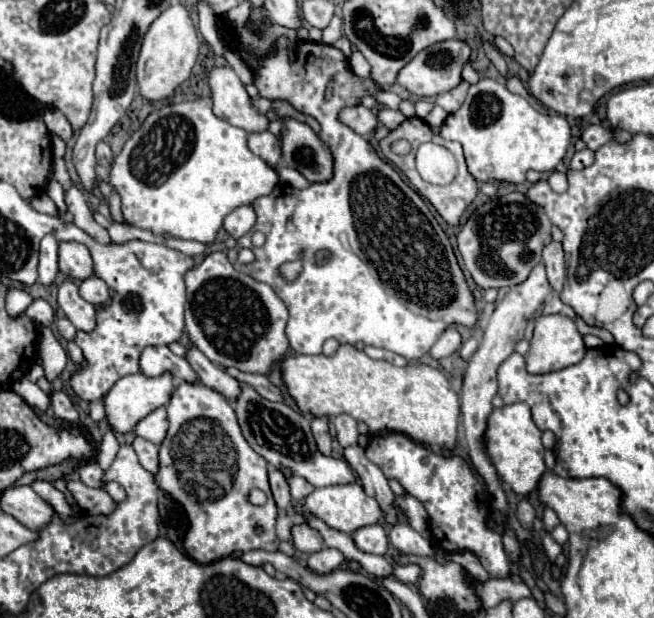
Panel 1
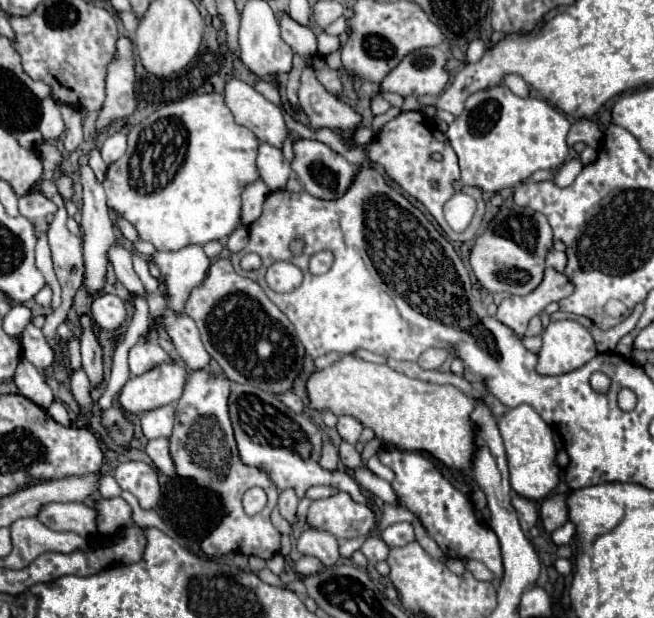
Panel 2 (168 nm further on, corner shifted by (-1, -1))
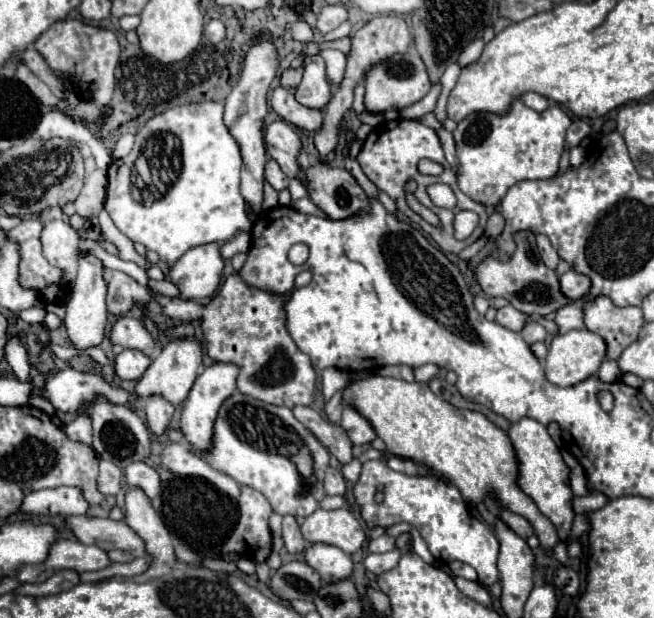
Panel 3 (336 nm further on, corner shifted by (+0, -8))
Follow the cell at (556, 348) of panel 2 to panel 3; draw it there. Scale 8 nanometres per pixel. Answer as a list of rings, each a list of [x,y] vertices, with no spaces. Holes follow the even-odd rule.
[[[571,330],[567,334],[559,334],[553,338],[549,346],[549,356],[545,360],[545,376],[549,382],[557,386],[573,386],[597,374],[601,362],[605,360],[607,344],[605,340],[589,330]]]

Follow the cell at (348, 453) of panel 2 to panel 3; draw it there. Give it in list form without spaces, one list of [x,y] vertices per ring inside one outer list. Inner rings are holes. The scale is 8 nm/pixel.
[[[295,406],[293,408],[293,416],[307,426],[323,446],[329,448],[329,452],[341,462],[347,464],[351,462],[351,440],[349,434],[343,430],[343,426],[339,424],[331,424],[327,420],[323,420],[313,408],[309,406]]]

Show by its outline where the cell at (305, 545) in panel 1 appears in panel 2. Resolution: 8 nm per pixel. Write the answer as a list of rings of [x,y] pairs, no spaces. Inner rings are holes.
[[[308,529],[300,535],[296,549],[302,555],[312,555],[318,557],[326,567],[334,565],[340,555],[338,555],[338,541],[334,535],[326,533],[326,531],[318,531],[318,529]]]

